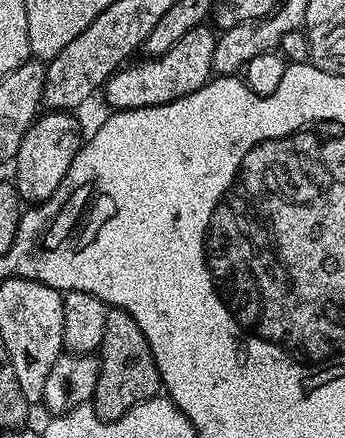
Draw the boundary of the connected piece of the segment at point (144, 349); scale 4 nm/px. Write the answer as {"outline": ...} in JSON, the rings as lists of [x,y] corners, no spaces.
{"outline":[[[118,307],[107,310],[102,346],[96,356],[99,361],[99,380],[96,381],[92,406],[101,419],[107,421],[119,419],[136,405],[159,398],[163,386],[156,357],[152,357],[148,337],[140,333],[140,325],[132,321],[127,311],[122,311]]]}

